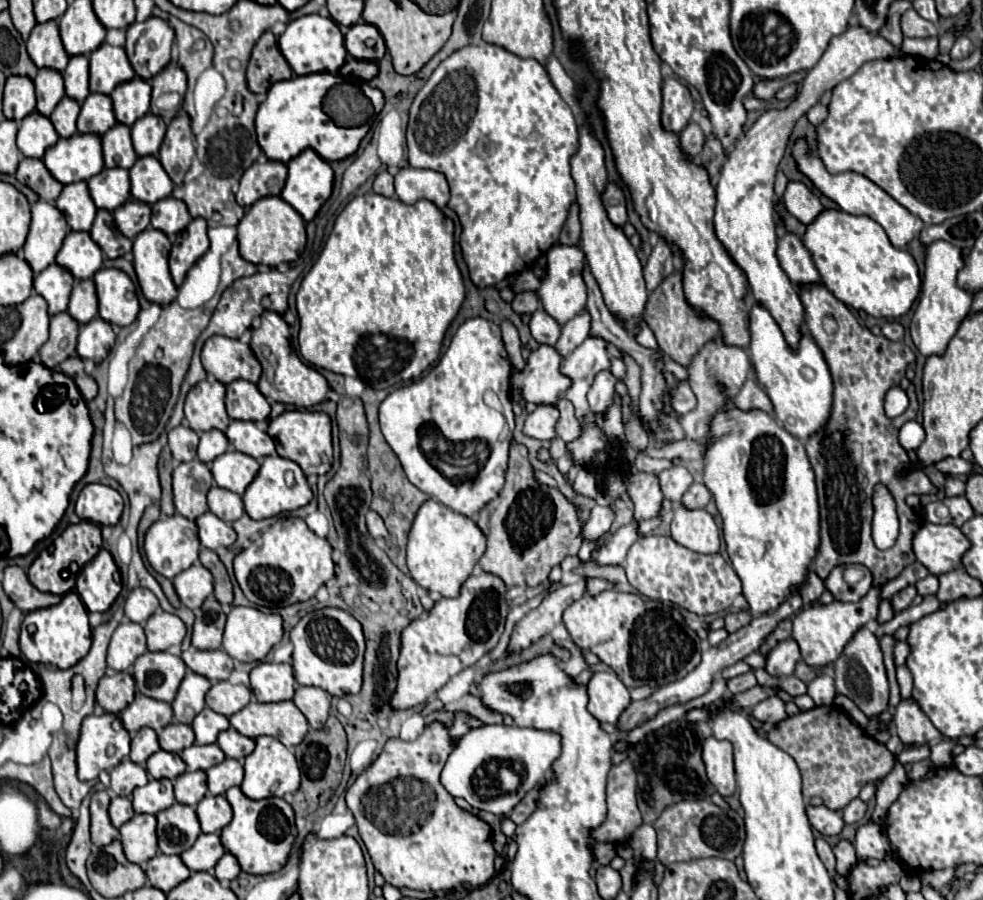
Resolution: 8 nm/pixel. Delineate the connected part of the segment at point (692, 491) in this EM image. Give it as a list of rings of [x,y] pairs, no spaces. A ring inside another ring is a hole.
[[[692,483],[692,485],[688,487],[688,491],[684,493],[684,497],[682,497],[682,503],[684,503],[686,507],[690,507],[690,509],[700,509],[700,507],[706,507],[710,499],[712,499],[712,495],[710,495],[710,491],[706,489],[706,485],[702,485],[702,483]]]

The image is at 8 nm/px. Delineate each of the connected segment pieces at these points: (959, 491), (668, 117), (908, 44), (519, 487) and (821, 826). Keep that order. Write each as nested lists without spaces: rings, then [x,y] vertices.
[[[944,475],[946,477],[946,495],[954,497],[954,495],[964,495],[964,481],[960,481],[958,477],[952,475]]]
[[[674,77],[664,79],[662,97],[664,97],[662,127],[666,131],[678,135],[690,123],[690,115],[694,111],[694,99],[692,99],[688,87]]]
[[[938,38],[928,39],[904,39],[902,51],[908,55],[918,55],[924,59],[932,59],[938,53]]]
[[[514,443],[510,447],[504,489],[478,513],[478,525],[488,539],[488,547],[480,557],[480,567],[506,579],[510,587],[536,587],[548,581],[550,569],[566,555],[576,555],[580,549],[584,521],[578,517],[578,511],[580,509],[558,489],[536,481],[526,445]]]
[[[820,805],[820,807],[808,807],[806,813],[808,813],[808,819],[810,819],[812,827],[816,831],[820,831],[822,835],[830,835],[832,837],[832,835],[842,833],[842,829],[844,829],[842,815],[836,813],[836,811],[826,809],[824,805]]]

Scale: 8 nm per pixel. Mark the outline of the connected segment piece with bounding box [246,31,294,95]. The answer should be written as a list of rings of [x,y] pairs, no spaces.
[[[266,31],[252,49],[252,57],[246,71],[248,89],[256,95],[266,93],[274,81],[284,81],[290,79],[292,75],[294,73],[290,65],[278,51],[276,37],[270,31]]]

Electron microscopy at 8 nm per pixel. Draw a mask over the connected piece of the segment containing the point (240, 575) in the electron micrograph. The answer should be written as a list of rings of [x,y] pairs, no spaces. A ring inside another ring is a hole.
[[[282,517],[266,533],[262,533],[248,549],[236,555],[234,575],[254,605],[280,609],[298,601],[308,601],[318,587],[334,577],[332,547],[326,539],[308,529],[300,517]]]

